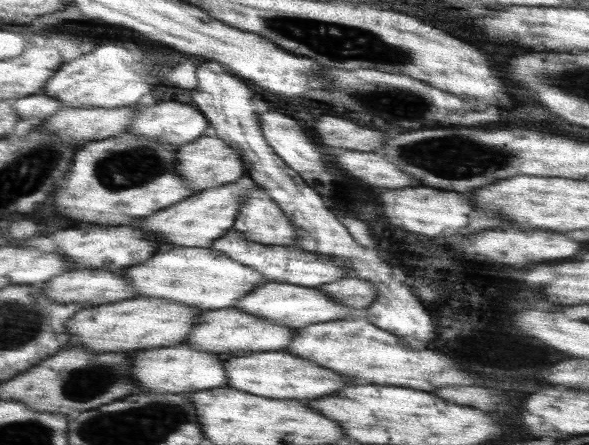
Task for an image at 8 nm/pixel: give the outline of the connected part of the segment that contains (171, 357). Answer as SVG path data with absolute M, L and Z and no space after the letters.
M176 345L176 347L160 347L152 351L138 353L134 357L134 379L138 379L138 385L144 391L170 391L170 393L182 393L192 389L210 389L210 387L222 387L228 383L224 361L218 353L194 349L188 345Z

